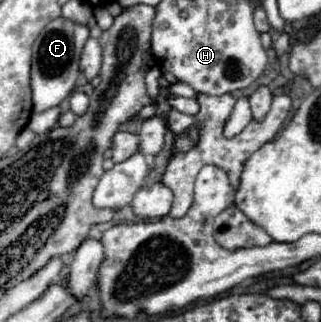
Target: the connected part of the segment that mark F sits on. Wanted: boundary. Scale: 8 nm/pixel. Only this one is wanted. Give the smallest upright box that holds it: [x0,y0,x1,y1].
[31,19,89,113]

